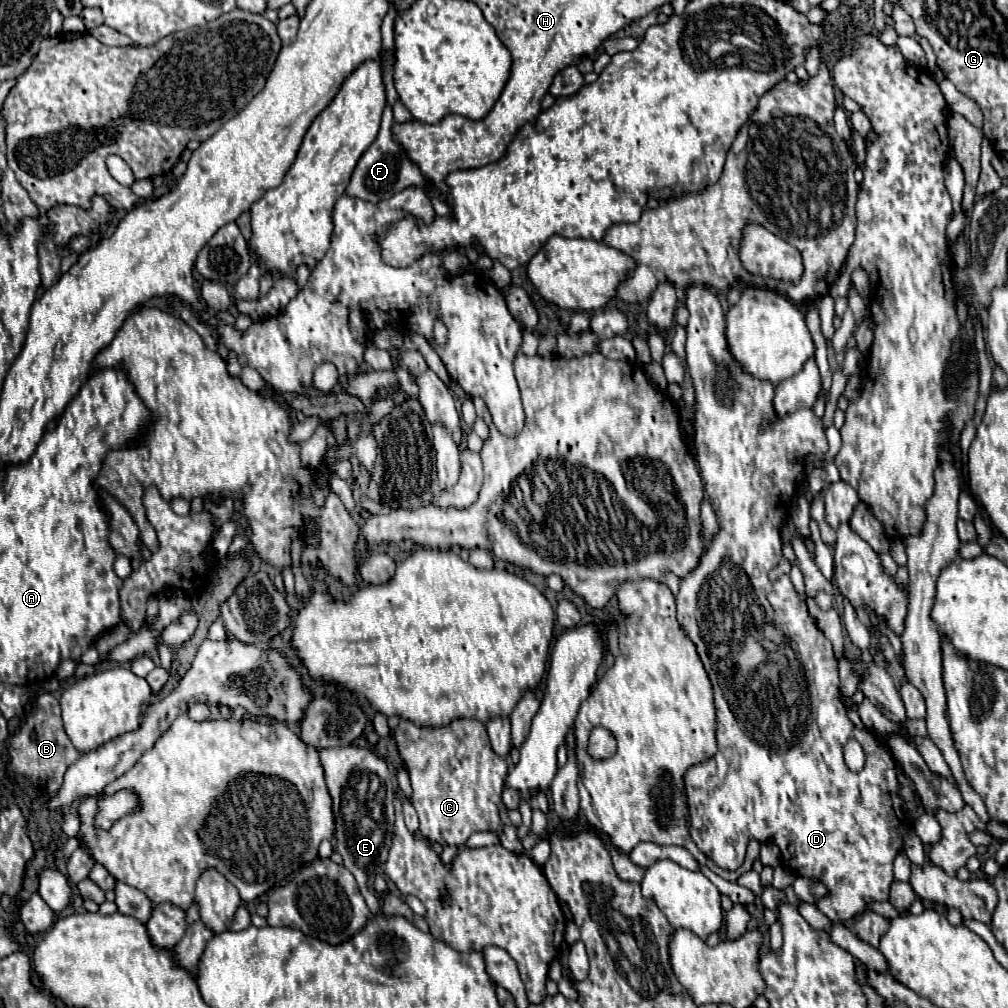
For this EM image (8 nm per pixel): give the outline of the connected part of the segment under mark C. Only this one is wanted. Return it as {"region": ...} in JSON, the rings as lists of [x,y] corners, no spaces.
{"region":[[[401,720],[393,736],[411,776],[413,796],[409,798],[409,802],[419,814],[419,830],[423,838],[441,846],[463,846],[473,832],[499,830],[499,802],[501,788],[507,776],[507,762],[491,750],[487,730],[479,720],[453,720],[449,728],[425,728],[409,720]]]}

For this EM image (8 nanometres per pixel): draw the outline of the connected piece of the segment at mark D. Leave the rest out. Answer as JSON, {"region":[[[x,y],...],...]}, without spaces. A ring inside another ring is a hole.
{"region":[[[689,286],[687,288],[687,308],[689,308],[689,324],[687,324],[687,350],[685,360],[689,368],[689,376],[693,380],[693,394],[697,396],[697,404],[693,404],[695,416],[695,448],[697,448],[697,466],[701,472],[701,478],[705,482],[705,492],[709,498],[709,504],[717,516],[719,532],[707,542],[705,552],[693,572],[689,572],[685,578],[681,578],[681,588],[677,594],[677,620],[689,634],[689,638],[695,642],[699,658],[703,660],[703,666],[709,674],[713,694],[715,694],[715,708],[717,708],[717,744],[719,752],[711,758],[707,764],[697,764],[693,768],[687,768],[685,772],[685,800],[689,808],[689,832],[693,836],[693,842],[697,848],[709,856],[719,868],[723,870],[737,870],[743,864],[745,848],[749,840],[757,842],[773,842],[781,850],[783,864],[793,870],[797,876],[807,876],[811,880],[823,882],[829,890],[827,896],[817,900],[817,908],[831,918],[831,922],[849,922],[857,914],[861,914],[869,902],[885,902],[889,898],[889,886],[893,882],[893,860],[903,850],[903,840],[909,830],[909,822],[901,820],[899,816],[909,816],[909,812],[903,806],[901,798],[901,784],[899,774],[891,752],[885,744],[879,744],[875,734],[871,734],[865,728],[857,728],[849,718],[847,710],[839,698],[839,676],[837,676],[837,658],[833,654],[831,642],[825,638],[825,634],[817,628],[815,620],[809,616],[807,606],[801,604],[791,580],[787,574],[783,574],[777,580],[769,580],[769,572],[779,564],[783,558],[781,552],[781,522],[791,510],[791,502],[797,496],[797,490],[805,478],[805,456],[809,454],[825,454],[827,452],[827,438],[821,420],[813,414],[813,410],[803,408],[789,416],[777,416],[773,412],[773,392],[775,384],[769,384],[769,380],[757,380],[755,376],[749,376],[747,372],[741,372],[741,364],[729,356],[729,344],[725,344],[725,312],[717,300],[715,294],[705,290],[703,286]],[[849,738],[855,738],[863,752],[865,752],[865,766],[861,772],[851,772],[843,760],[843,746]]]}

